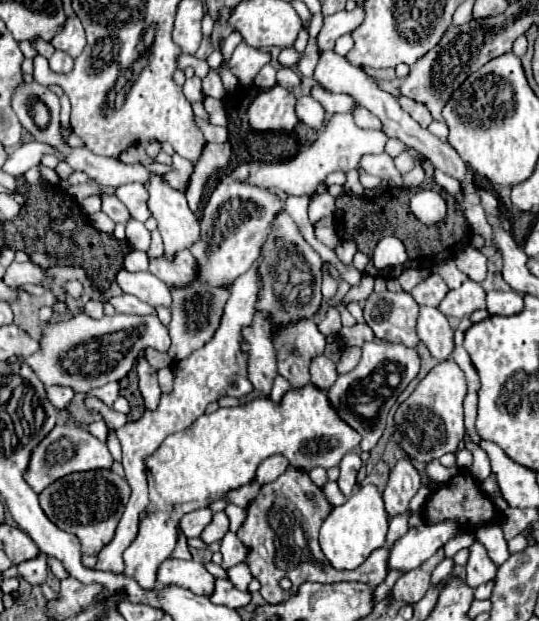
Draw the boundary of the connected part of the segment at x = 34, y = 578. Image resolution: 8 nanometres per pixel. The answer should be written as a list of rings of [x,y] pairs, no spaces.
[[[39,555],[37,559],[31,559],[29,563],[19,565],[19,577],[25,579],[29,585],[41,585],[47,581],[47,557]]]

